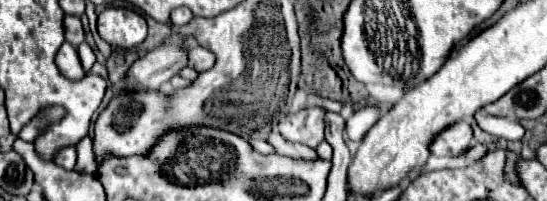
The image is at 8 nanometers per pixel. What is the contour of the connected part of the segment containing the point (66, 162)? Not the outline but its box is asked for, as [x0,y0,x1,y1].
[54,146,76,170]

